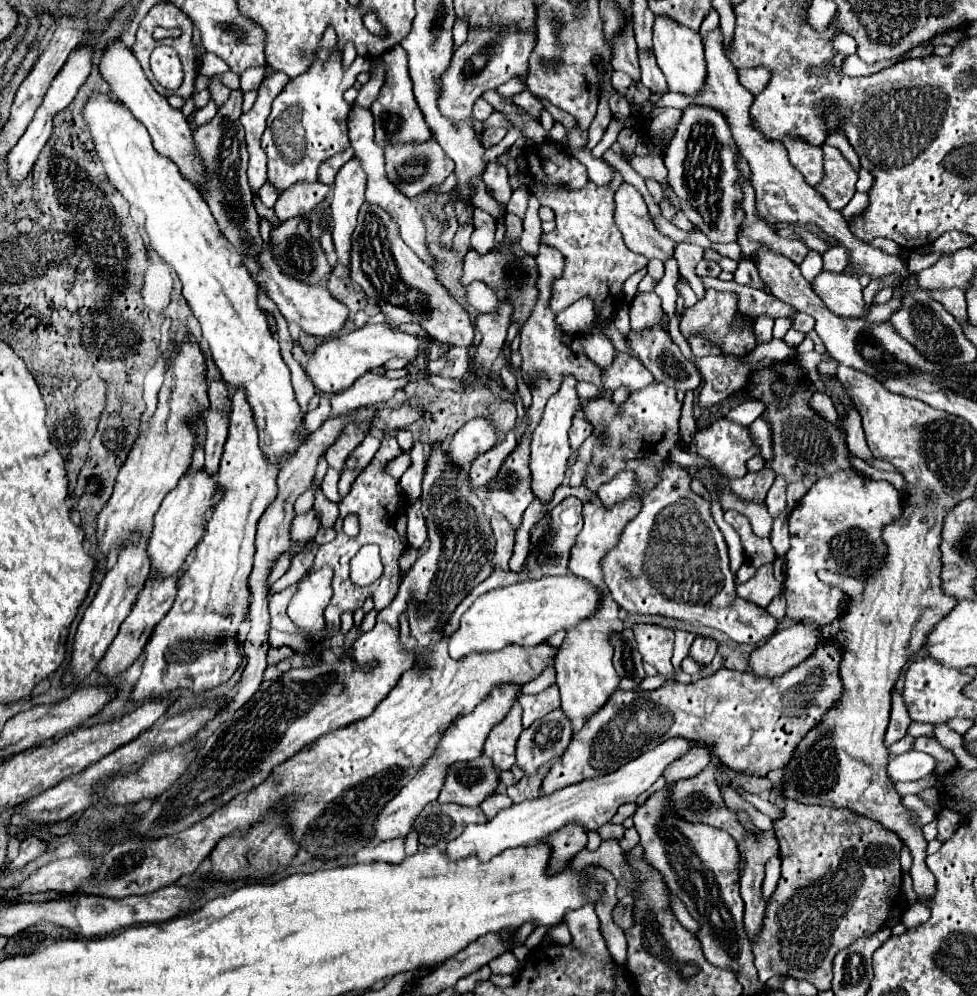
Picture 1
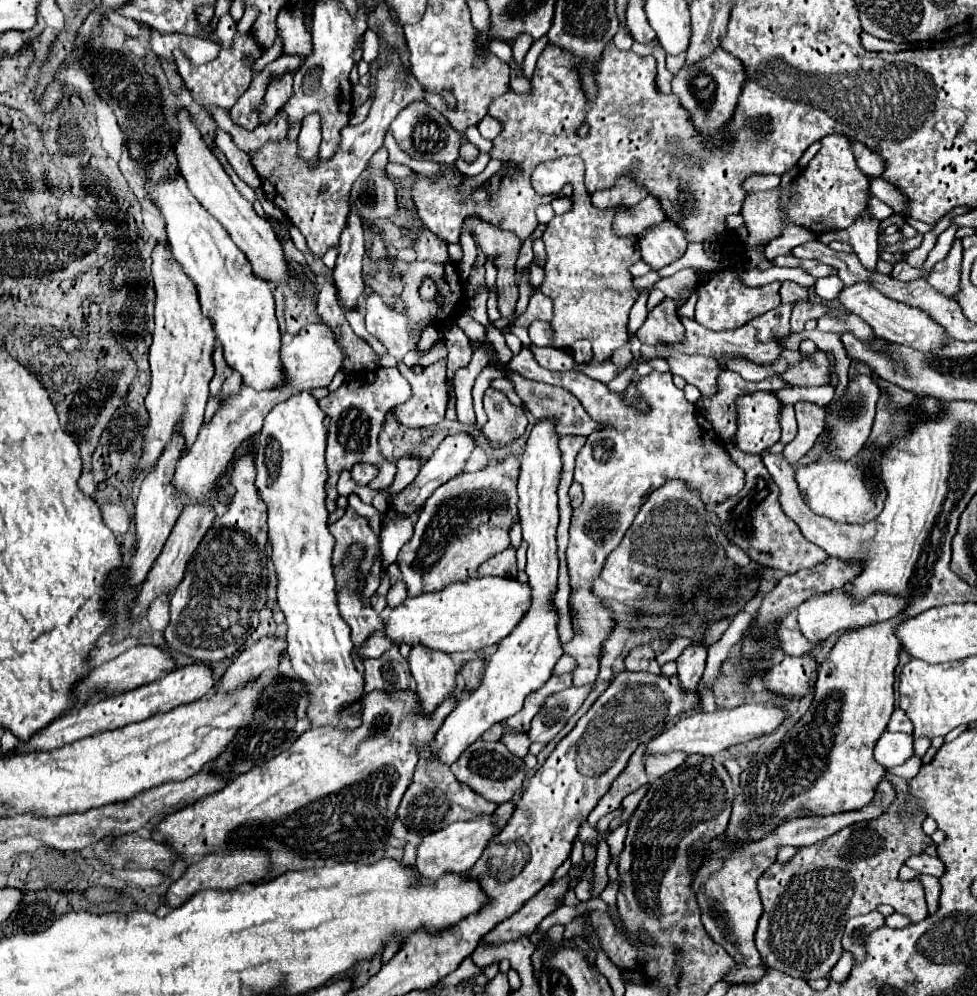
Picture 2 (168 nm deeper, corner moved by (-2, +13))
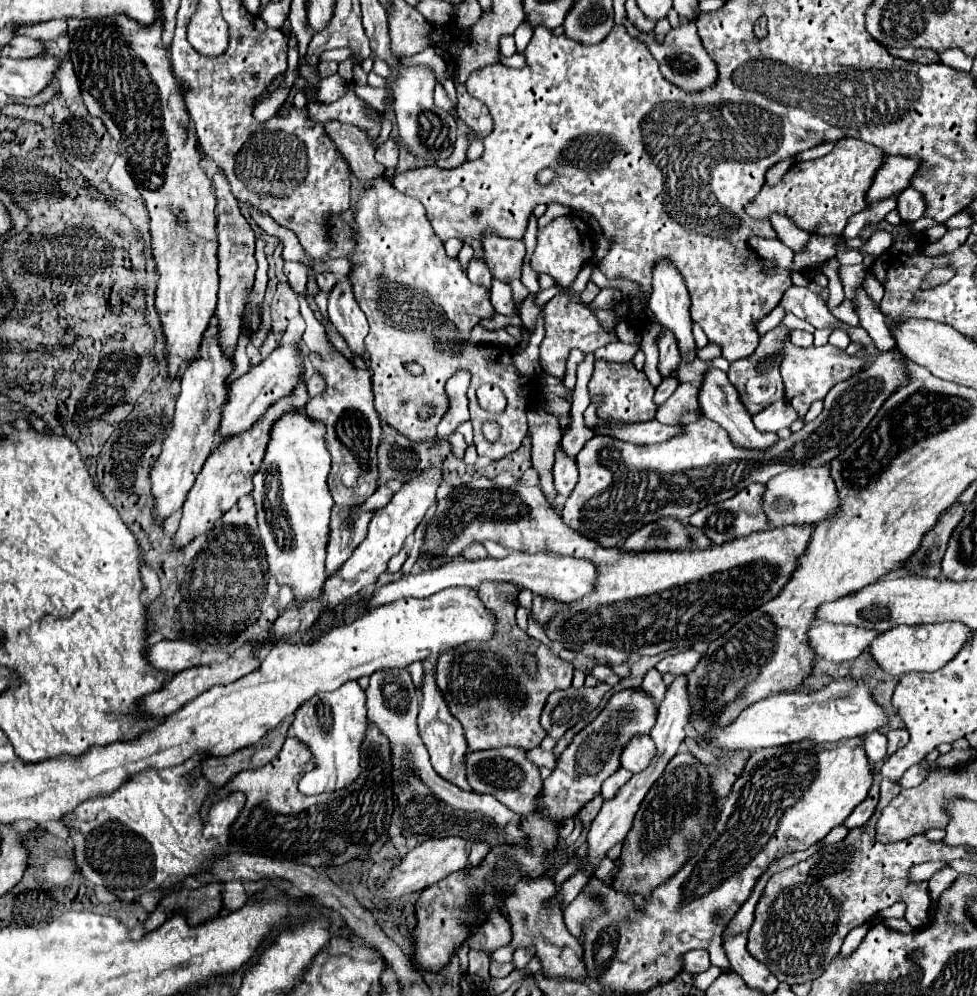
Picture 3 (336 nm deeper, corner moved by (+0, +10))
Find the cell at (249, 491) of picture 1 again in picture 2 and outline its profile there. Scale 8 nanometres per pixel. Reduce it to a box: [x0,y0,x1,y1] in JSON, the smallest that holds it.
[164,455,268,661]

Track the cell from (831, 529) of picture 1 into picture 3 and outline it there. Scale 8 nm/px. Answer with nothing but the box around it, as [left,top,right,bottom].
[764,466,838,526]

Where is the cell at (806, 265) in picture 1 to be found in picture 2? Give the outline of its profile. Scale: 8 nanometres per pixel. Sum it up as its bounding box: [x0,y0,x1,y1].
[814,277,844,301]

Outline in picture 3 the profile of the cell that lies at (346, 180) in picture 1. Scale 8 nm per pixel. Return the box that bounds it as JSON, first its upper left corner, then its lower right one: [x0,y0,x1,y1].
[328,280,368,356]

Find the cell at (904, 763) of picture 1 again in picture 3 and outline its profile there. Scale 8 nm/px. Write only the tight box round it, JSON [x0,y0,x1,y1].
[864,732,888,764]

